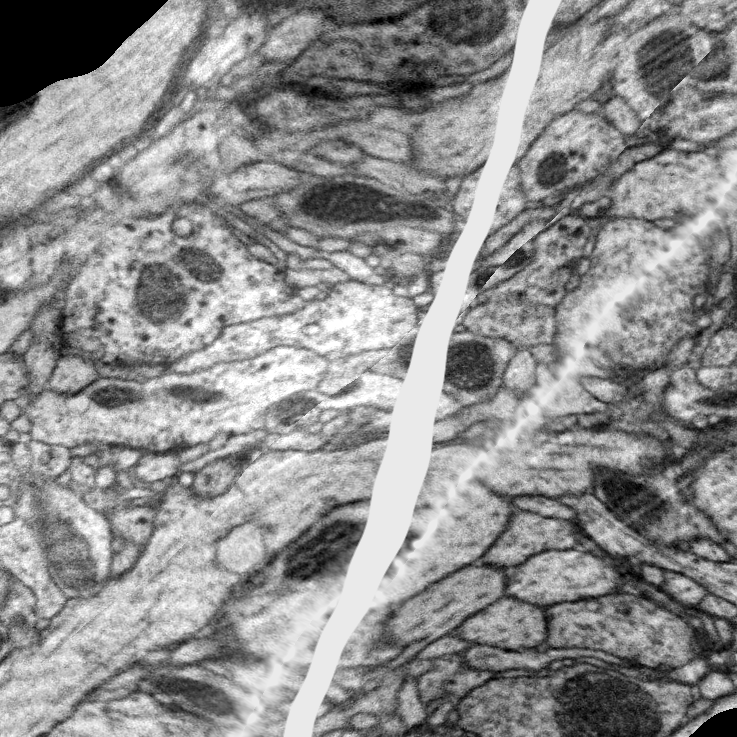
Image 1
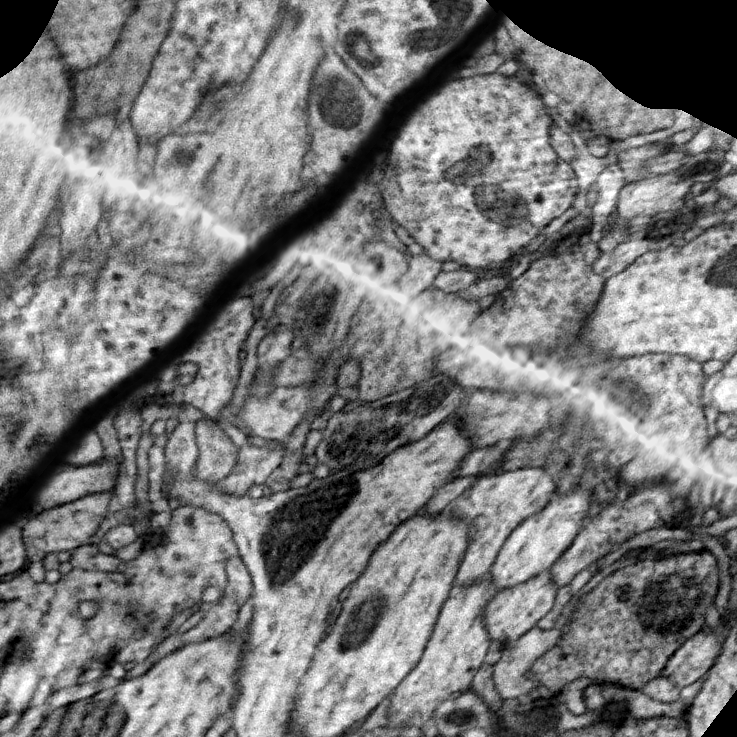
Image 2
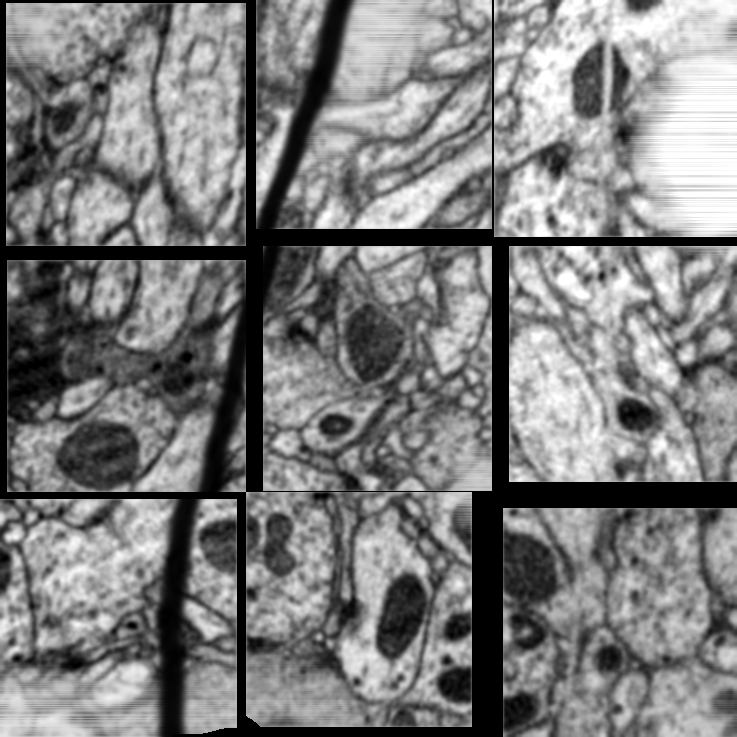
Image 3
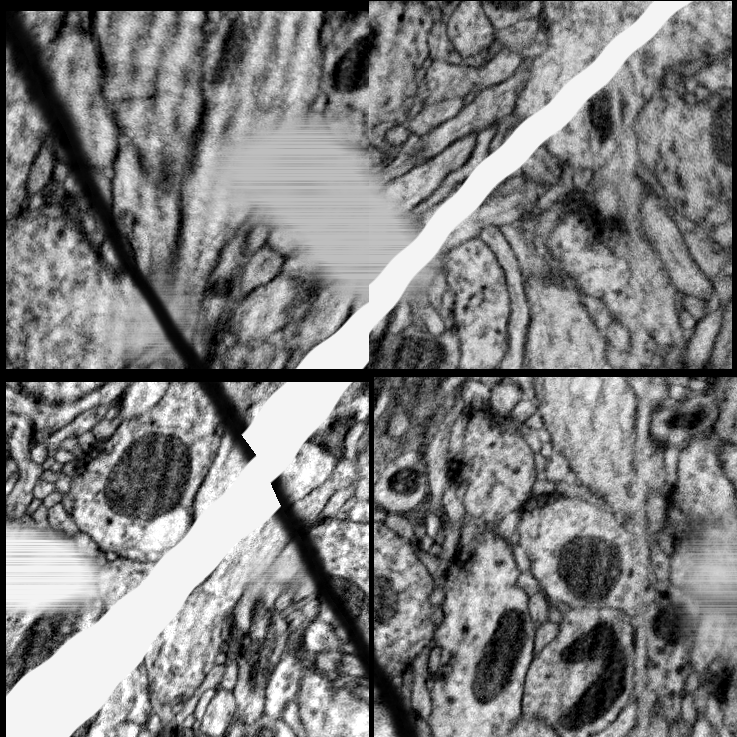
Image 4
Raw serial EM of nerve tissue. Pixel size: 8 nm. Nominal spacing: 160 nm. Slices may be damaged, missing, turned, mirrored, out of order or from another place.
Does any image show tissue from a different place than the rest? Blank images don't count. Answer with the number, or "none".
none

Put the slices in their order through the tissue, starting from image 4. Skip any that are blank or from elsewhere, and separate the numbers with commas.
4, 3, 2, 1

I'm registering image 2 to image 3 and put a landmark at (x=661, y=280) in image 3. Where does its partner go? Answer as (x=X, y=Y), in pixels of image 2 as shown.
(x=75, y=255)

